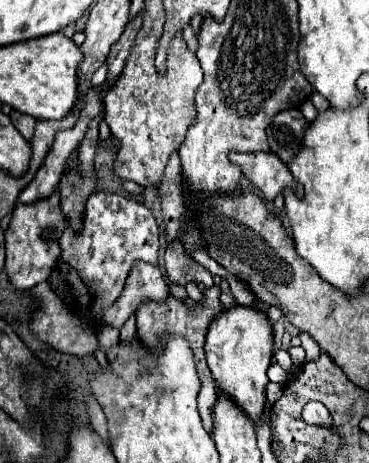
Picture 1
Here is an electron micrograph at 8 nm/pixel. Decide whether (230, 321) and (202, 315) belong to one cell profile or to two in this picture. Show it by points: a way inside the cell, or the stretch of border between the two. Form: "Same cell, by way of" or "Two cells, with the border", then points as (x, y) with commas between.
Two cells, with the border (218, 393), (213, 375), (206, 363), (204, 347), (209, 326), (217, 319), (217, 316), (222, 315), (225, 309)

